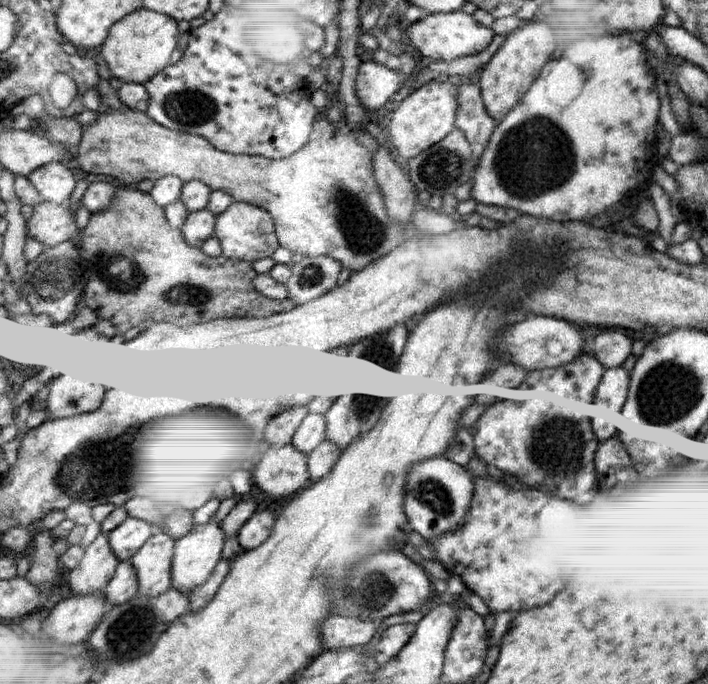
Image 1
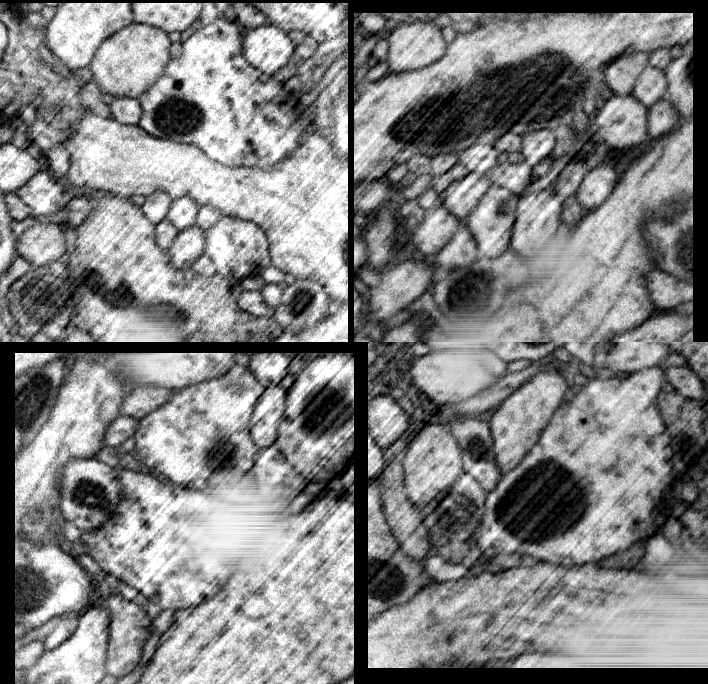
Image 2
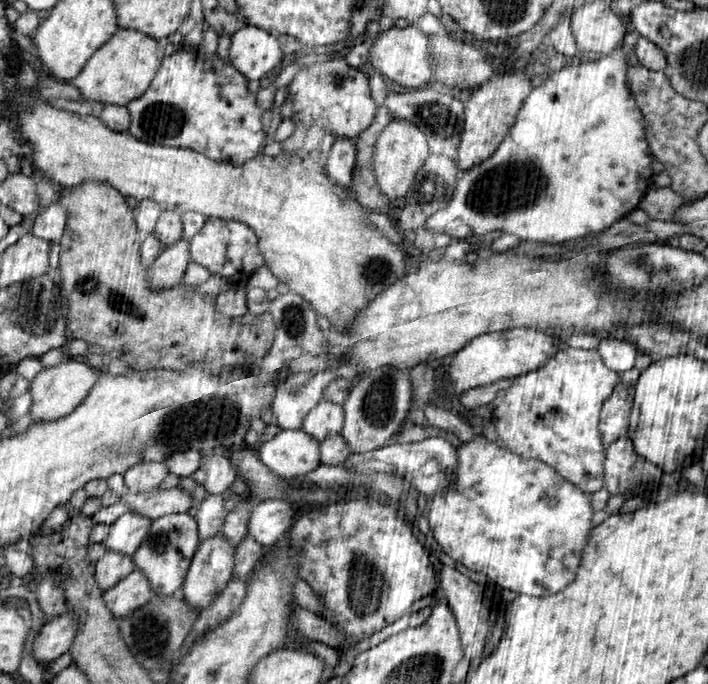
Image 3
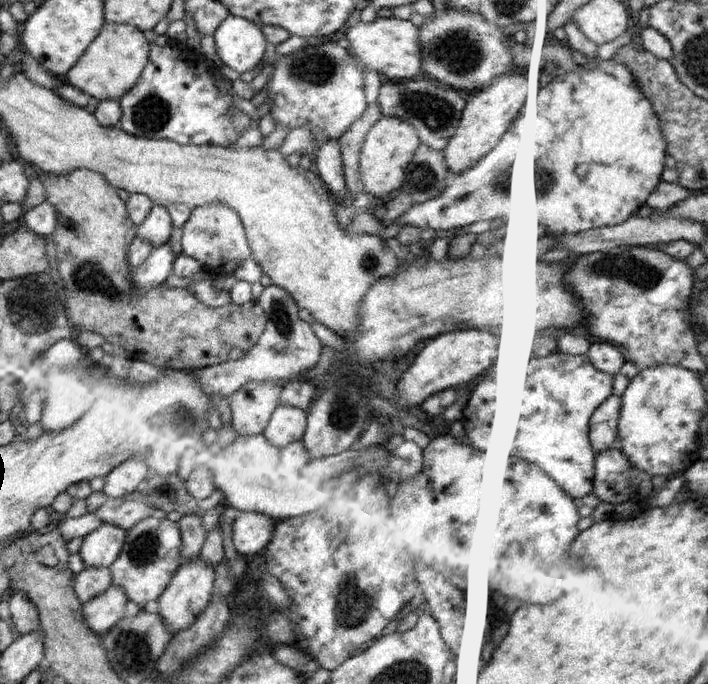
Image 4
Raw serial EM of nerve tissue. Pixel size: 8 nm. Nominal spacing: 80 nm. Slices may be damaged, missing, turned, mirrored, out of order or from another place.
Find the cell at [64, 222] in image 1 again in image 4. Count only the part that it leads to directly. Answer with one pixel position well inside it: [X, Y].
[22, 253]

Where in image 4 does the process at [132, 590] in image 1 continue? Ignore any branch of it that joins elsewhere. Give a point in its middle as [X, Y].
[105, 613]

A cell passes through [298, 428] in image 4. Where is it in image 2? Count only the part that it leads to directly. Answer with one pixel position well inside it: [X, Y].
[651, 88]

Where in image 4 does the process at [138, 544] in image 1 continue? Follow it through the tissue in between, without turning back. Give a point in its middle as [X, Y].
[101, 548]

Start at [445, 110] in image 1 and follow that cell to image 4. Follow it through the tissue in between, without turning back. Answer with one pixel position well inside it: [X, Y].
[392, 143]

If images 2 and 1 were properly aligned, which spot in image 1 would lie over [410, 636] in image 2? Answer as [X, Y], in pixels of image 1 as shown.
[399, 293]

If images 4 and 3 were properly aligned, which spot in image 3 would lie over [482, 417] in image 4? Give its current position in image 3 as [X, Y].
[515, 416]

